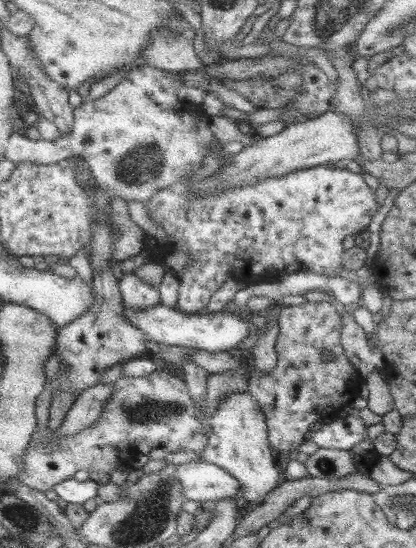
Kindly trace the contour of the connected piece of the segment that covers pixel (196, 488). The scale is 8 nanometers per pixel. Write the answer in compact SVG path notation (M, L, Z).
M207 461L177 464L174 472L186 500L215 502L222 498L233 498L239 492L239 483L233 475Z

